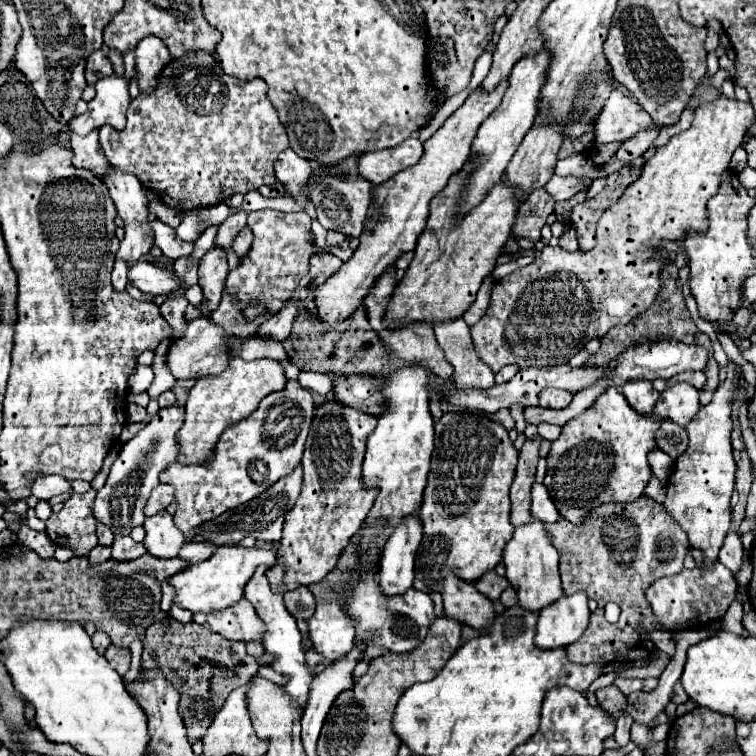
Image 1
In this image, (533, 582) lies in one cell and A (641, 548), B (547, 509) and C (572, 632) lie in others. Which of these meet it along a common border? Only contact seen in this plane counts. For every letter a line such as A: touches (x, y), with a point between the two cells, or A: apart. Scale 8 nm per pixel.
A: touches (558, 559)
B: touches (539, 519)
C: touches (550, 604)

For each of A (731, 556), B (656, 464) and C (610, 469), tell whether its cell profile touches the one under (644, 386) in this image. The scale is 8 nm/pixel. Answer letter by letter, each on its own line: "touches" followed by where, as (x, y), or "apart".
A: apart
B: apart
C: touches (630, 405)

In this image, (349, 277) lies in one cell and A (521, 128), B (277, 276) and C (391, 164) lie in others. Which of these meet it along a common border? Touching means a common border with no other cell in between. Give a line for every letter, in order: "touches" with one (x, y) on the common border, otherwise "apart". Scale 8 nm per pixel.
A: touches (487, 117)
B: apart
C: touches (404, 167)

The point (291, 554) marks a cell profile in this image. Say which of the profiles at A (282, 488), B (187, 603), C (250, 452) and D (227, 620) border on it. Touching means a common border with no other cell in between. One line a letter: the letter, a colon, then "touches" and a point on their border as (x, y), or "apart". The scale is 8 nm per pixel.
A: touches (295, 503)
B: touches (275, 560)
C: touches (307, 435)
D: apart

